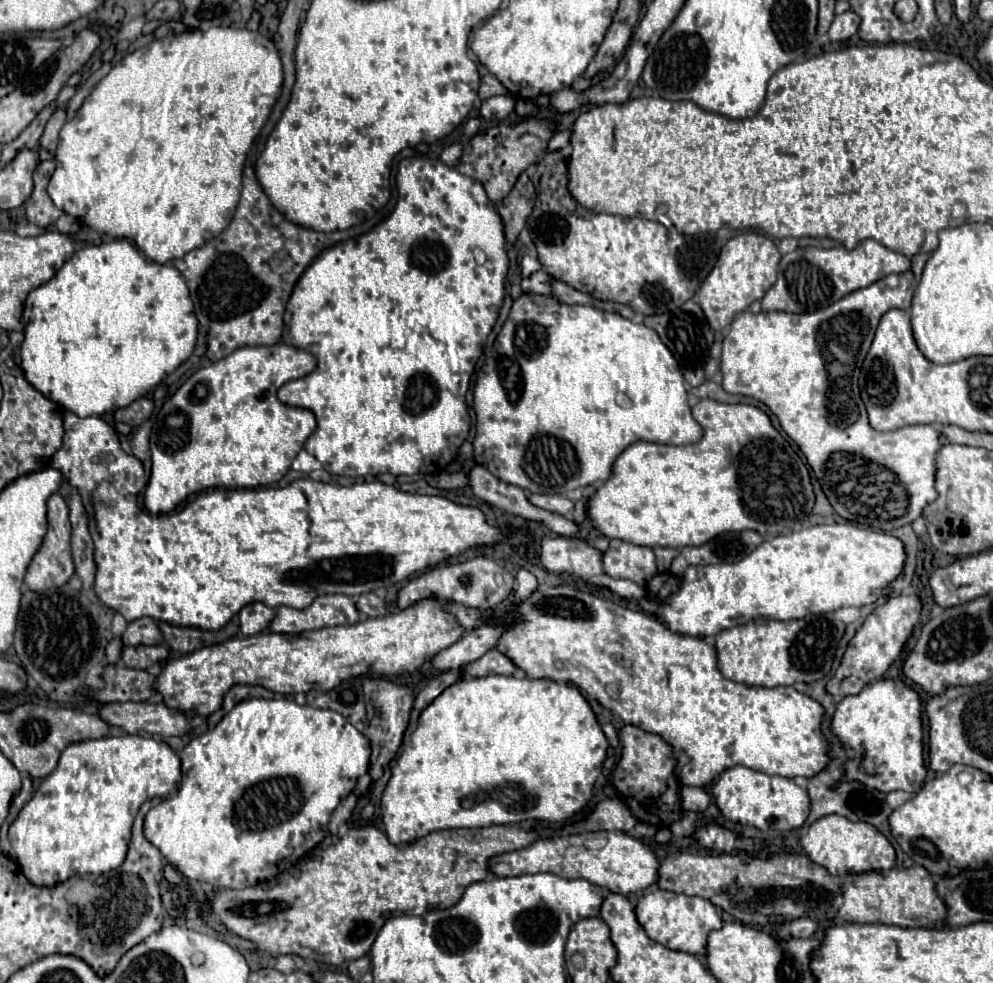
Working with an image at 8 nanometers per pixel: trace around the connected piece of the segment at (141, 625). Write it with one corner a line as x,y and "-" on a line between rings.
138,618
128,624
128,628
122,636
122,642
126,646
140,646
140,644
154,646
154,644
162,642
162,632
152,618

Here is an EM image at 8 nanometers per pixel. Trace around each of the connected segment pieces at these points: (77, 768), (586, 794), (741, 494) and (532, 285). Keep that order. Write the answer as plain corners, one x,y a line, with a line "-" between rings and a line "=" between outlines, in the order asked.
108,736
70,744
58,760
58,768
44,778
32,800
20,810
10,826
10,842
16,860
36,886
54,886
74,874
104,874
118,868
128,852
132,822
140,806
156,796
176,792
182,780
180,758
166,744
144,736
=
488,675
484,677
472,677
464,676
460,678
458,682
454,682
452,686
448,686
424,712
420,713
418,719
418,728
410,736
410,740
405,742
402,746
402,750
395,761
394,766
392,766
392,775
390,780
388,780
388,786
382,794
382,820
384,820
384,826
386,826
386,834
390,838
390,842
394,844
400,844
400,842
410,842
410,840
416,840
416,838
422,838
434,830
444,830
444,828
484,828
484,826
494,826
494,824
520,824
524,820
544,820
544,822
564,822
564,820
570,820
572,816
580,814
586,804
592,800
592,788
602,772
602,764
606,760
606,748
608,748
608,740
590,708
590,704
584,700
584,696
580,694
580,690
576,686
570,686
570,684
562,684
562,682
554,682
554,680
532,680
532,678
514,678
514,676
504,676
504,675
=
700,400
692,416
702,426
704,436
688,446
664,446
654,442
630,444
614,462
610,478
588,498
586,516
602,536
618,538
636,546
684,548
706,544
714,534
726,530
756,530
764,534
782,534
792,520
806,520
814,506
810,472
798,446
782,436
770,418
750,404
720,404
=
538,270
532,276
522,280
522,290
526,294
550,294
550,290
552,290
552,276
546,274
544,270

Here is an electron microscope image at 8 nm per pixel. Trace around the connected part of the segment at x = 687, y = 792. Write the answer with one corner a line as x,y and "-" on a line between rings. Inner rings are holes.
681,786
680,805
683,811
702,812
710,804
710,796
702,788
692,788
692,786

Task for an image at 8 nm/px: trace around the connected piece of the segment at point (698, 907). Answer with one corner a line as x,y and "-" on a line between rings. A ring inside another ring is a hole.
652,888
648,894
638,898
636,920
646,930
648,938
652,938
654,942
670,950
682,950
694,956
706,954
708,934
716,928
722,928
722,918
710,900
704,900
700,896
676,894
660,888

